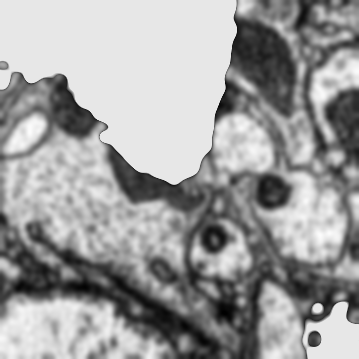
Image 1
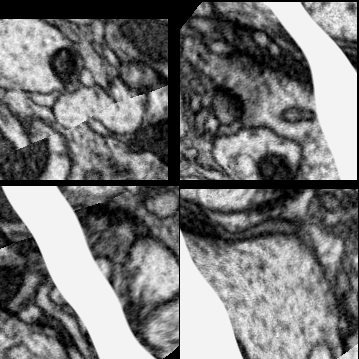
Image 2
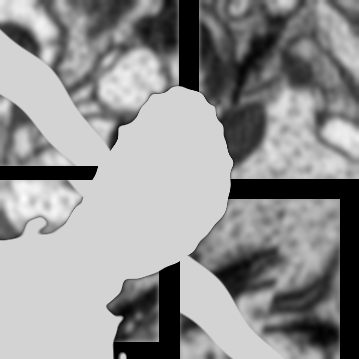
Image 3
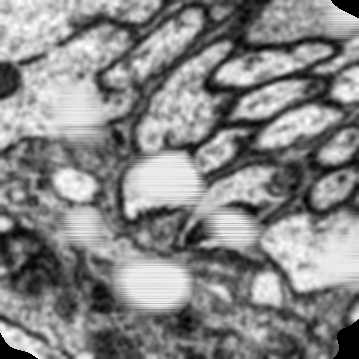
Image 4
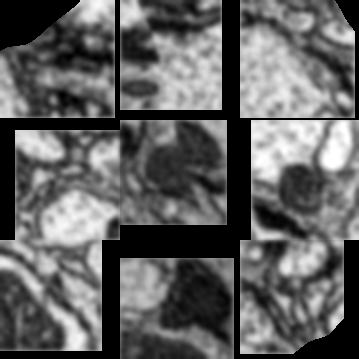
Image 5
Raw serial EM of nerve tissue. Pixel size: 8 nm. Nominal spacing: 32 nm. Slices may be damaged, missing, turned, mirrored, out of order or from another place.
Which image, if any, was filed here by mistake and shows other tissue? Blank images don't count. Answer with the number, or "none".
4

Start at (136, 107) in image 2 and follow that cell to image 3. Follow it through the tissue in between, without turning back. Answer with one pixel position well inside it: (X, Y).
(139, 81)

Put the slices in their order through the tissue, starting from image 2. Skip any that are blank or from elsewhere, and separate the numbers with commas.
2, 3, 5, 1

